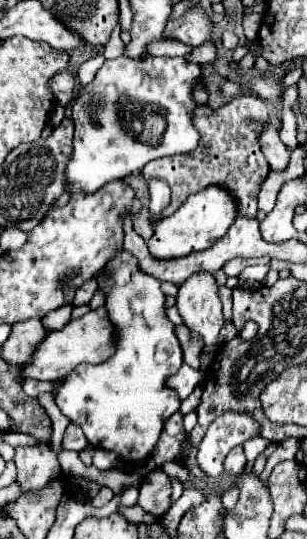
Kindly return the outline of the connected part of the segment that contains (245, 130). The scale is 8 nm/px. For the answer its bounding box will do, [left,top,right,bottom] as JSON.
[144,96,270,218]

